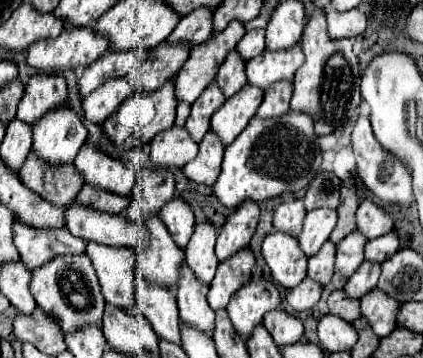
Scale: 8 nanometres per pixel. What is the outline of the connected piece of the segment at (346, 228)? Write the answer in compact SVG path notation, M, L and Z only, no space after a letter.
M341 181L341 203L337 207L339 213L339 223L335 231L331 233L333 243L339 243L343 237L347 237L355 229L355 211L359 207L359 195L357 195L357 183L347 183Z

